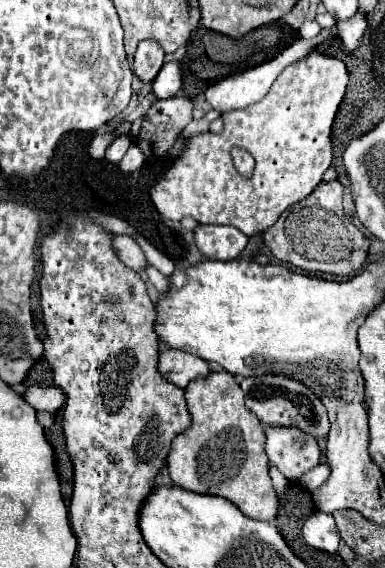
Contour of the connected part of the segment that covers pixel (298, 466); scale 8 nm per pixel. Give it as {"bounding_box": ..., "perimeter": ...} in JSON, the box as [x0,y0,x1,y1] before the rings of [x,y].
{"bounding_box":[266,427,320,481],"perimeter":[[[266,427],[266,453],[270,463],[292,481],[320,463],[318,441],[290,427]]]}

